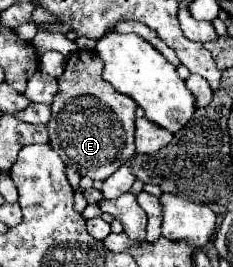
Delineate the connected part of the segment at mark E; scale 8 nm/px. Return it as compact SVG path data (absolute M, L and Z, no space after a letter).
M76 50L66 58L58 92L52 102L52 120L48 122L50 146L68 168L92 180L106 180L128 162L134 152L134 112L136 102L114 90L102 78L102 60L94 50Z

